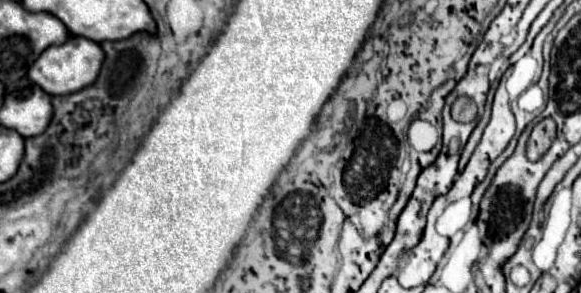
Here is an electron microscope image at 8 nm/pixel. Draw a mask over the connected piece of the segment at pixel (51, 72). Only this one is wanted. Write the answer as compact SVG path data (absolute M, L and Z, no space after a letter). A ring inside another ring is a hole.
M72 36L68 42L64 42L60 46L48 46L38 56L38 60L30 66L28 76L46 94L56 96L56 94L78 92L78 90L90 86L96 80L100 66L102 66L102 48L100 48L100 44L96 44L92 40L86 40L82 36Z

